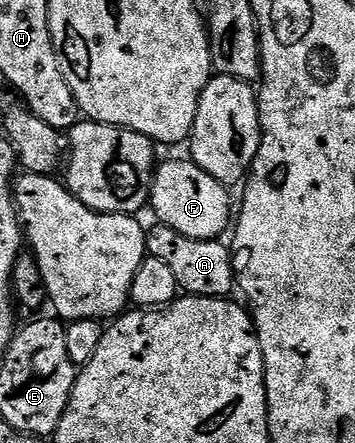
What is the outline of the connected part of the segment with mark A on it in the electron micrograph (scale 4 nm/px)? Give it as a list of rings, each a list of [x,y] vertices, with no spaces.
[[[152,224],[147,229],[147,252],[152,257],[161,259],[173,270],[180,290],[192,297],[221,297],[224,299],[232,296],[236,288],[235,268],[231,262],[230,248],[222,240],[202,241],[189,239],[168,225]]]

